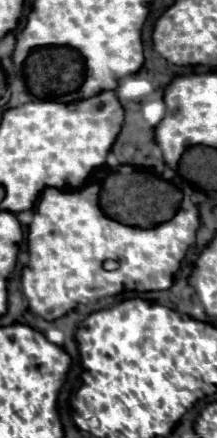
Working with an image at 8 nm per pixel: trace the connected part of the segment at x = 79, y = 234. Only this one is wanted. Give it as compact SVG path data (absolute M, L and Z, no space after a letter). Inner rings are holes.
M89 184L79 190L45 188L33 210L33 222L27 234L29 262L21 272L21 292L29 302L29 310L43 320L57 320L77 304L87 304L121 292L167 290L173 274L179 270L187 248L195 242L199 228L197 206L189 202L171 222L163 226L141 229L123 226L103 216L97 204L99 184ZM113 258L119 268L105 272L101 262Z

